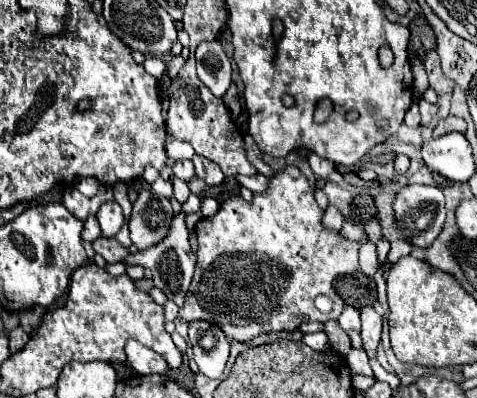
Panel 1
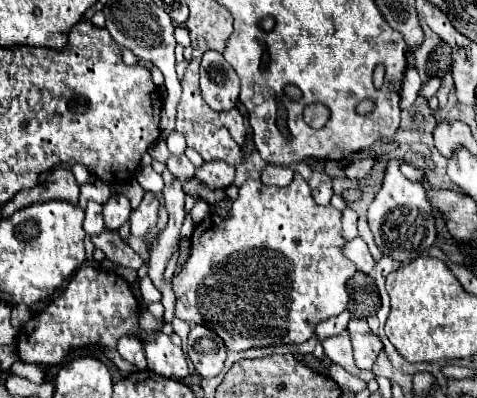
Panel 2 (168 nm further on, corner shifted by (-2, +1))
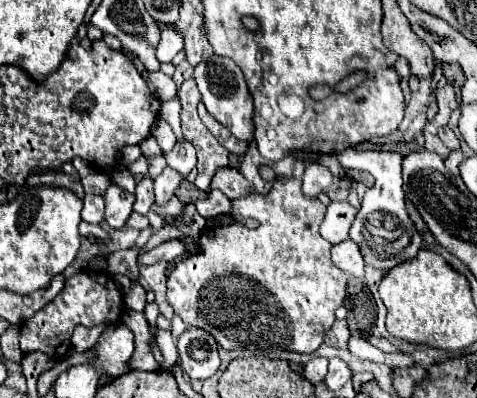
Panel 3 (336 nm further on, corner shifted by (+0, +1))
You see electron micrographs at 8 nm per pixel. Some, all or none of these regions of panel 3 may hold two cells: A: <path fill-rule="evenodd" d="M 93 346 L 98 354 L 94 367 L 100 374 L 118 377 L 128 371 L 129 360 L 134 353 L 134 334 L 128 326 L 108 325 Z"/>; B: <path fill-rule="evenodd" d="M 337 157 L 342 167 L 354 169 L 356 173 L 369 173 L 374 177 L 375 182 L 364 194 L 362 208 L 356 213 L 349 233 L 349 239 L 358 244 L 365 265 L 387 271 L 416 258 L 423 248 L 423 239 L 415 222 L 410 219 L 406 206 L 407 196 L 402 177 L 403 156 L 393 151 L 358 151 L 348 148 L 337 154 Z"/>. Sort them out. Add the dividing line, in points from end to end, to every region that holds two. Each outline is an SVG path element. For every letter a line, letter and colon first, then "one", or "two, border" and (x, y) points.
A: one
B: one

